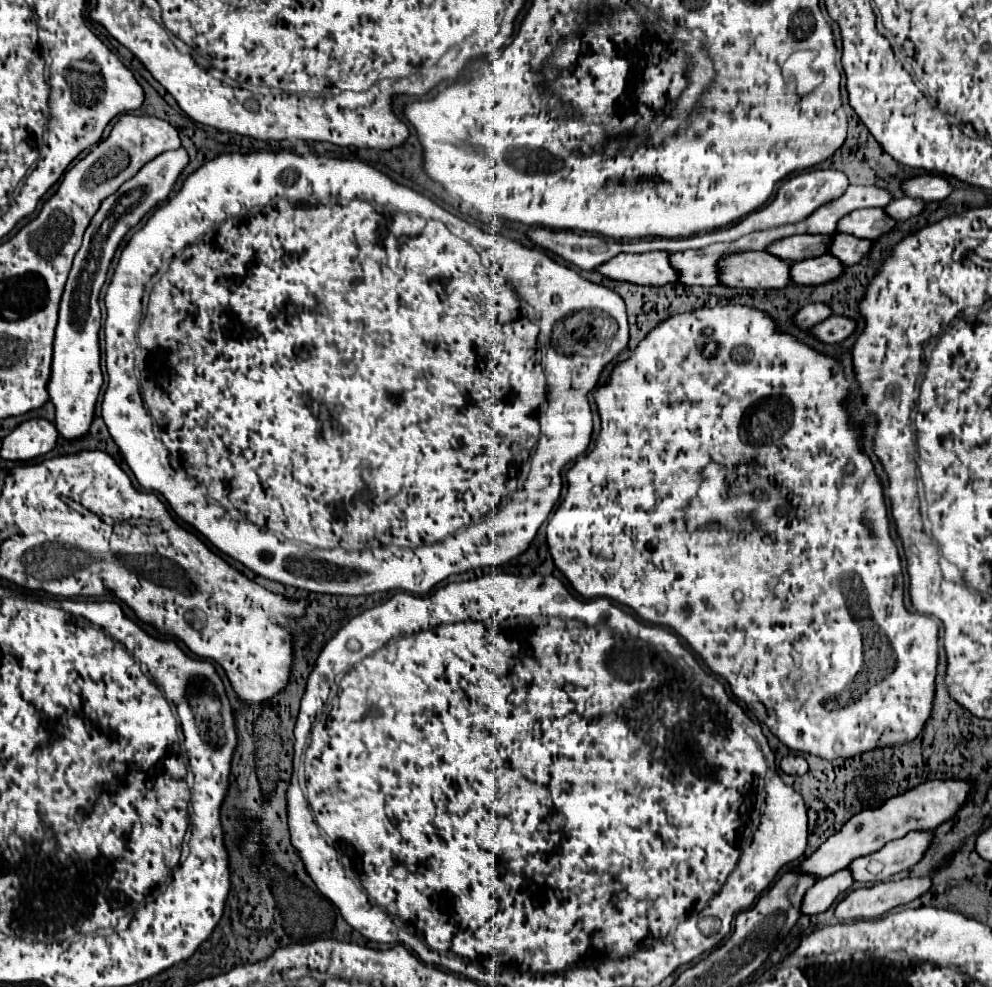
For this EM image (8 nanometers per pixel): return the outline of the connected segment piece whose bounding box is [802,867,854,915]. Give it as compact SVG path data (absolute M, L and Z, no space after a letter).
M848 867L816 881L816 885L810 887L810 891L806 891L806 895L804 895L802 913L818 915L818 913L826 911L840 893L844 893L848 887L852 887L852 883L854 883L854 879L852 879L852 871Z

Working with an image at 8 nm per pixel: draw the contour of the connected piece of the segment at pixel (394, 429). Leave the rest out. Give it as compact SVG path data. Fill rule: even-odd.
M285 149L273 152L273 151L258 151L254 153L248 153L248 155L242 155L242 153L226 153L226 155L220 155L212 161L208 161L206 165L202 165L198 171L194 171L182 185L182 189L166 201L166 205L158 207L152 217L146 221L146 225L136 231L130 241L126 243L126 247L122 249L122 255L120 255L120 261L118 261L118 267L114 271L114 279L110 281L108 289L106 289L105 306L107 309L107 317L104 323L105 333L105 351L106 351L106 371L110 373L110 385L104 393L104 401L102 401L102 419L104 423L108 425L108 431L114 439L114 443L120 447L128 467L132 469L132 473L136 475L136 481L140 483L142 489L146 491L156 491L160 493L168 503L170 507L176 511L176 515L180 519L184 519L186 523L190 523L192 527L196 527L214 547L218 547L222 553L230 555L232 559L244 563L248 569L252 569L254 573L266 577L266 579L272 579L272 581L278 581L278 583L284 583L284 585L292 585L292 587L300 587L300 589L306 589L306 591L314 591L314 593L330 593L330 595L370 595L370 593L378 593L378 591L392 591L392 589L398 589L398 591L408 591L408 593L414 593L414 595L426 595L436 583L444 581L446 577L450 577L452 573L464 573L464 571L470 571L470 569L478 569L478 567L498 567L498 565L504 565L518 557L520 553L524 553L530 545L530 541L534 539L538 527L544 523L544 519L548 517L548 513L552 511L554 503L558 501L558 495L560 495L560 489L562 489L562 477L560 477L560 471L564 469L564 465L568 465L570 461L574 461L578 455L582 455L588 445L590 445L590 439L592 439L592 411L590 411L590 403L588 403L588 391L594 389L594 385L598 383L598 375L600 371L604 369L606 363L610 363L628 343L628 321L626 321L626 305L622 301L620 295L616 295L612 289L604 287L604 285L598 285L598 283L592 283L584 277L580 277L574 269L570 267L564 267L560 263L556 263L554 259L550 259L544 251L524 247L524 251L540 251L540 277L526 277L526 273L518 273L518 277L514 277L514 285L510 283L510 279L506 279L506 263L508 263L508 237L500 237L500 235L490 235L486 233L484 229L480 229L476 224L468 222L458 216L448 215L442 216L442 213L446 213L442 207L426 197L423 193L414 191L406 185L400 185L396 181L392 181L388 175L384 175L382 171L378 171L376 167L364 163L364 161L346 161L346 159L332 159L332 157L320 157L313 152L305 155L299 155L297 153L289 152ZM152 279L158 279L154 283L154 287L150 284ZM142 299L147 299L148 307L146 307L146 315L142 317ZM578 299L590 299L590 303L594 303L594 307L602 307L602 311L606 311L610 317L614 317L614 321L618 323L618 331L614 335L614 341L608 345L608 349L604 353L596 353L596 355L590 355L590 357L584 357L584 355L578 355L578 359L574 357L574 403L566 403L562 405L562 409L548 409L548 381L546 381L546 371L544 371L544 363L542 363L542 331L546 329L540 329L540 325L536 321L558 321L560 317L572 313L572 311L580 311L580 309L590 309L590 307L578 307ZM140 347L140 355L138 355L138 371L140 371L140 379L136 377L136 363L134 363L134 351ZM535 446L534 456L530 456L532 447ZM530 457L530 469L526 475L522 475L522 467L526 465ZM522 475L522 491L518 491L520 487L520 481L516 483L516 487L506 493L502 493L502 479L518 479ZM332 549L344 549L346 553L330 553Z

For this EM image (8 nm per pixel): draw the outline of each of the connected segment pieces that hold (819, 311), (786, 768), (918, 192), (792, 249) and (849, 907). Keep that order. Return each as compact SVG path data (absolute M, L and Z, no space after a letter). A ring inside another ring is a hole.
M810 303L806 307L802 307L798 313L796 313L796 325L802 327L802 329L808 329L808 327L814 327L816 323L822 323L824 319L828 319L832 315L832 309L830 305L826 303Z
M788 755L780 761L780 769L788 775L804 775L808 771L808 763L800 755Z
M920 175L920 177L904 181L902 189L906 191L906 195L918 197L930 203L930 201L944 201L954 187L940 175Z
M792 235L790 239L772 243L766 251L778 255L780 259L790 259L790 263L794 263L828 253L830 243L832 235Z
M904 877L898 881L884 881L872 887L856 889L846 895L834 909L836 919L872 919L888 913L898 905L906 905L932 887L930 877Z

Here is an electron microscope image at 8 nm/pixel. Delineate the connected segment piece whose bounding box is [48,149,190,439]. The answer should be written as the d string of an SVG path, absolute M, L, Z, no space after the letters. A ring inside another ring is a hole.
M186 149L162 153L150 163L146 163L146 167L142 167L142 171L134 179L128 179L116 193L104 199L104 203L100 205L98 213L94 215L84 233L84 243L74 257L74 265L68 275L68 283L60 303L60 319L54 339L52 375L48 383L50 401L56 405L56 427L60 435L66 439L78 439L88 433L96 397L104 383L100 369L100 345L98 345L98 333L100 333L98 295L106 281L108 265L128 229L132 225L138 225L138 221L152 207L170 197L180 173L188 163L190 157Z

